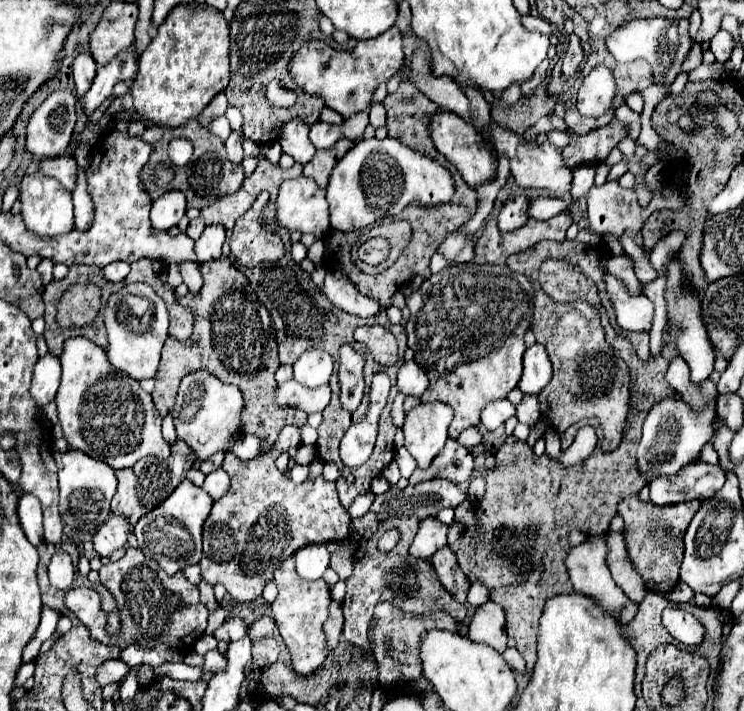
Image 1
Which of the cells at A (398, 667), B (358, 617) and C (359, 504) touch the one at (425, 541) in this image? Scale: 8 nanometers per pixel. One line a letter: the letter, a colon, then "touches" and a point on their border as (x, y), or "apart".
A: apart
B: touches (412, 543)
C: apart

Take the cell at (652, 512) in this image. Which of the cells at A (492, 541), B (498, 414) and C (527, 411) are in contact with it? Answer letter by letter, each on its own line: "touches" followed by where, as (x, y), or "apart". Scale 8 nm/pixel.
A: touches (621, 500)
B: apart
C: apart

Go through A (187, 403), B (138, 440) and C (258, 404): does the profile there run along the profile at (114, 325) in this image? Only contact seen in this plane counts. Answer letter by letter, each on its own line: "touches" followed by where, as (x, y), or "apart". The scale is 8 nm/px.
A: apart
B: touches (109, 360)
C: touches (160, 357)

